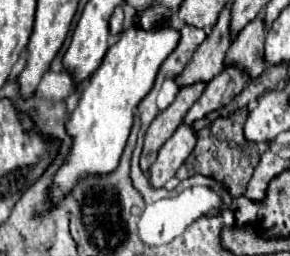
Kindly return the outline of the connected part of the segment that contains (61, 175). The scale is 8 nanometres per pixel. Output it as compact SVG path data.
M131 23L119 37L119 41L109 47L103 63L83 85L83 95L77 109L67 121L67 131L73 137L73 147L69 151L67 163L57 171L51 185L51 201L59 203L61 197L71 191L87 175L107 175L111 173L123 147L127 143L135 107L151 91L159 65L179 43L179 29L171 25L157 25L149 31Z

